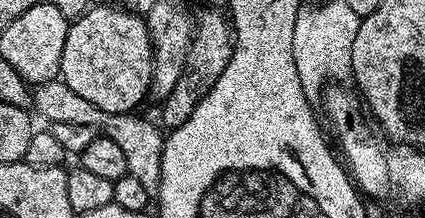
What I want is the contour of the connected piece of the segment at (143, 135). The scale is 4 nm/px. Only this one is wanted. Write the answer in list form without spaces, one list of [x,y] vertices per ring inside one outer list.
[[[56,78],[44,84],[36,84],[33,92],[35,92],[36,108],[34,111],[36,113],[39,111],[47,119],[47,122],[51,124],[78,122],[81,126],[92,124],[102,135],[113,138],[113,142],[117,142],[117,147],[125,154],[127,175],[139,179],[144,184],[145,190],[149,190],[151,197],[158,197],[165,132],[156,121],[155,125],[153,121],[146,120],[145,117],[139,116],[140,114],[135,112],[106,112],[101,110],[97,106],[93,106],[93,102],[88,102],[86,98],[79,97],[74,90],[69,90],[69,86],[65,86],[62,78]]]

